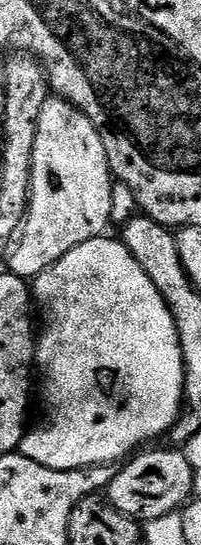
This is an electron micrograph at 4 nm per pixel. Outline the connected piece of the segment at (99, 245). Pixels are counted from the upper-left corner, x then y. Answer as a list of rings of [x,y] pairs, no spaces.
[[[109,237],[92,238],[79,244],[79,248],[71,248],[71,252],[67,252],[67,256],[63,256],[58,262],[48,266],[31,282],[31,293],[35,299],[36,309],[39,311],[40,322],[35,370],[39,375],[39,390],[41,386],[41,402],[45,405],[45,411],[41,414],[41,423],[34,430],[32,427],[26,433],[25,439],[22,440],[19,447],[19,453],[35,460],[35,464],[43,464],[47,468],[81,470],[84,466],[108,466],[120,463],[149,444],[144,444],[144,442],[149,442],[152,438],[159,437],[160,434],[161,437],[168,435],[183,413],[185,357],[181,347],[181,337],[177,331],[177,321],[173,319],[173,311],[169,309],[159,288],[155,288],[151,276],[147,276],[147,272],[143,272],[139,260],[135,260],[135,256],[131,256],[125,243],[116,237],[113,237],[114,239]]]

